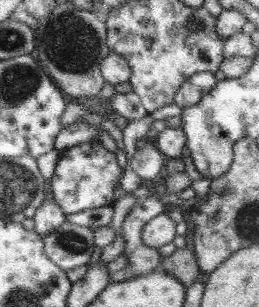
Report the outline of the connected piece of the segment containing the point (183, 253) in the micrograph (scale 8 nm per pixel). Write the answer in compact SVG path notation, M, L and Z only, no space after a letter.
M186 247L176 248L176 251L171 255L162 257L162 268L168 275L178 279L187 288L202 273L196 260L197 257L194 250Z

